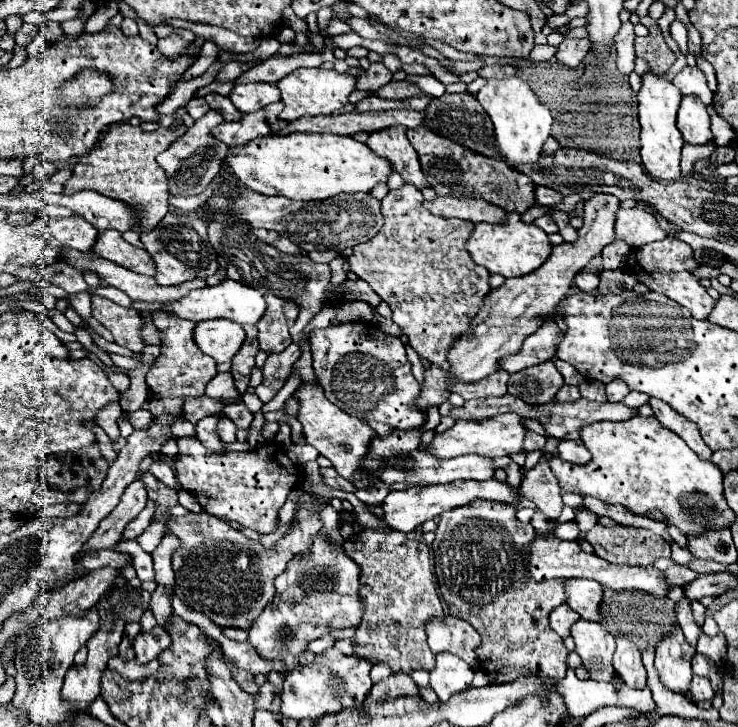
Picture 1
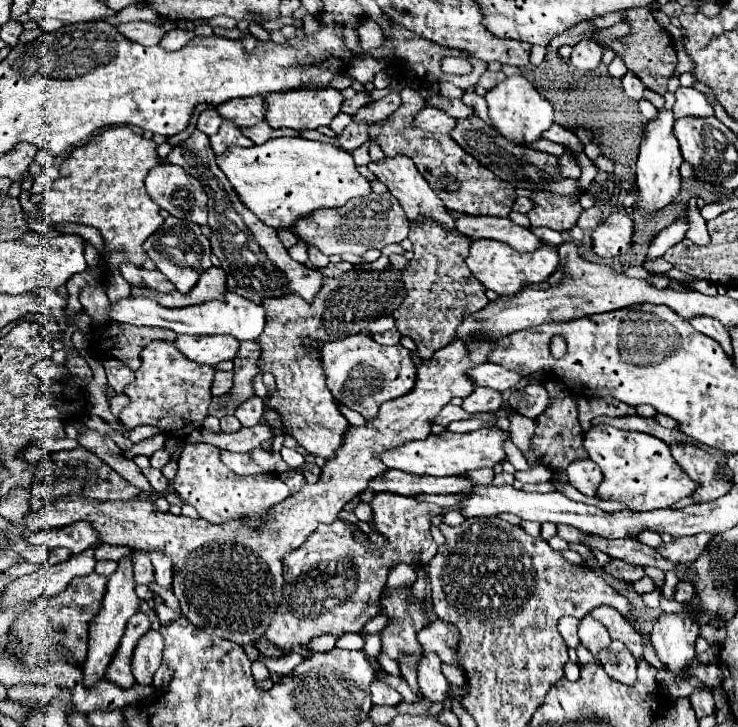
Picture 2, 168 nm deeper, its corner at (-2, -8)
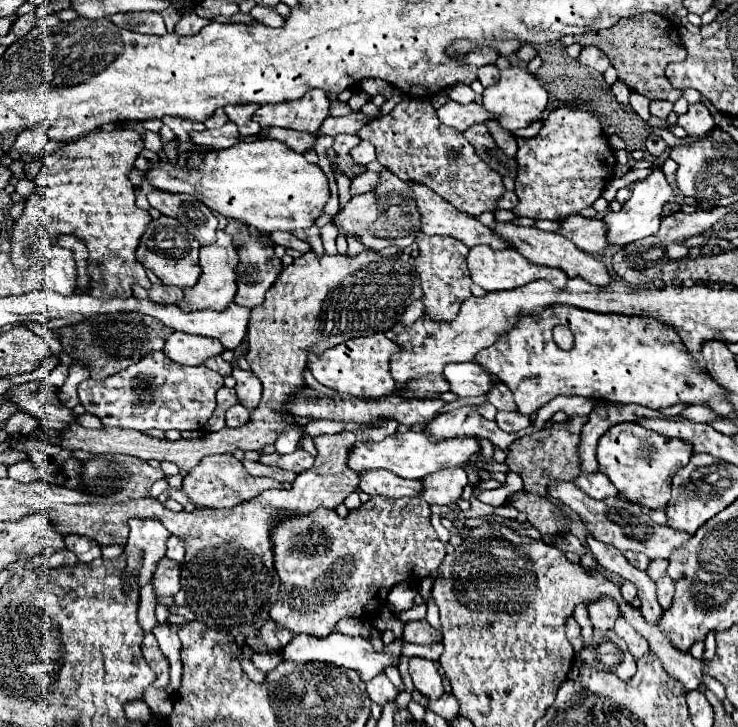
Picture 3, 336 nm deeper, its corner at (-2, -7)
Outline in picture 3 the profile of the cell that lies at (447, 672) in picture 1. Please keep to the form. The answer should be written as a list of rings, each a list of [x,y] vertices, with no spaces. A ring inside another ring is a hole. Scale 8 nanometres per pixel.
[[[412,657],[410,659],[410,675],[414,681],[414,687],[430,697],[430,699],[440,699],[444,695],[442,687],[442,677],[434,665],[434,661],[424,659],[424,657]]]

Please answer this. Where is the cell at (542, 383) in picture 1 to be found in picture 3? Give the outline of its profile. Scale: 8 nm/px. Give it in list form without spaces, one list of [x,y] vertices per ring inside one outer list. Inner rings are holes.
[[[498,411],[496,413],[496,423],[500,429],[504,431],[522,431],[530,425],[530,417],[526,415],[518,415],[518,413],[504,413],[504,411]]]

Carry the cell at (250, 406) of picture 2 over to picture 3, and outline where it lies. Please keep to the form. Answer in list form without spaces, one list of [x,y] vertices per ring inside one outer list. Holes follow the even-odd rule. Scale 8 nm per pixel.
[[[236,367],[232,371],[232,377],[236,379],[236,391],[238,391],[238,401],[242,407],[258,407],[258,399],[262,397],[262,383],[258,383],[258,377],[252,371],[242,371]]]

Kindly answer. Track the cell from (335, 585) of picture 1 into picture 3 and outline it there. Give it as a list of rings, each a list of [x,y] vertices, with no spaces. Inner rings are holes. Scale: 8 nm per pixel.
[[[370,497],[360,509],[338,517],[332,509],[318,509],[312,515],[292,517],[278,523],[272,531],[274,567],[280,575],[280,595],[270,611],[274,623],[288,629],[292,635],[328,635],[336,623],[346,617],[366,617],[378,607],[378,599],[386,601],[390,587],[408,581],[418,583],[438,569],[446,551],[430,523],[430,505],[422,497]]]

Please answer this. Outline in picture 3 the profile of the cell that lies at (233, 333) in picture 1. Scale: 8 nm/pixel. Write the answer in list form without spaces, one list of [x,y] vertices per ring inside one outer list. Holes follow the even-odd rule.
[[[176,331],[166,339],[164,345],[164,353],[180,365],[202,365],[206,359],[220,355],[222,351],[224,347],[222,343],[218,343],[218,339]]]

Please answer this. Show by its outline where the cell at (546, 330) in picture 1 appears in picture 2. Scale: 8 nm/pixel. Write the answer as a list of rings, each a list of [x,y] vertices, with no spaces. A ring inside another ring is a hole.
[[[490,362],[468,370],[466,376],[476,386],[486,386],[486,388],[492,388],[492,390],[498,390],[498,392],[504,392],[504,390],[516,386],[522,380],[516,372],[510,372],[506,368],[498,368],[496,364],[490,364]]]

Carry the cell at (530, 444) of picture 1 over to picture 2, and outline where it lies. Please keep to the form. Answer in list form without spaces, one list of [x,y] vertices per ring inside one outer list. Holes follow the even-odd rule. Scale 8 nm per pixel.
[[[502,406],[508,410],[508,422],[510,422],[510,438],[512,442],[526,452],[526,444],[530,444],[530,436],[534,436],[534,422],[526,416],[520,416],[518,412],[512,412],[510,406]]]

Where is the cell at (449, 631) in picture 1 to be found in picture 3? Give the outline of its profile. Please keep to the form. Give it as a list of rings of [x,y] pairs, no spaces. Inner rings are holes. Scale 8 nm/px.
[[[410,621],[404,629],[404,641],[416,643],[416,645],[434,645],[442,641],[442,633],[428,625],[428,621]]]

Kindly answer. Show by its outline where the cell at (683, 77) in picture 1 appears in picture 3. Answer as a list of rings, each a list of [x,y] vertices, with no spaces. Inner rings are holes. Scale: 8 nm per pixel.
[[[692,103],[684,115],[678,115],[678,125],[684,127],[690,137],[698,137],[714,127],[714,117],[704,103]]]

